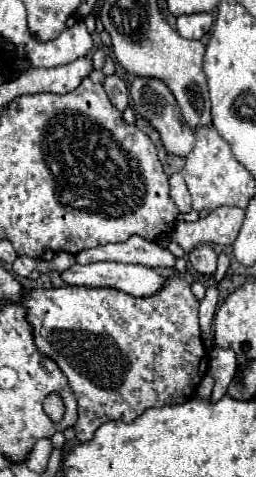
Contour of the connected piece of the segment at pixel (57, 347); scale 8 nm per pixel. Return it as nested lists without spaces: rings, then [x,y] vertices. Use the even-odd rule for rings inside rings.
[[[169,277],[165,285],[149,297],[133,297],[113,287],[53,287],[23,291],[21,301],[27,309],[27,321],[33,327],[35,347],[41,355],[53,359],[77,397],[79,419],[77,439],[91,441],[97,427],[117,419],[131,423],[143,411],[163,405],[179,405],[193,399],[197,385],[207,373],[207,351],[199,333],[199,301],[183,277]]]

